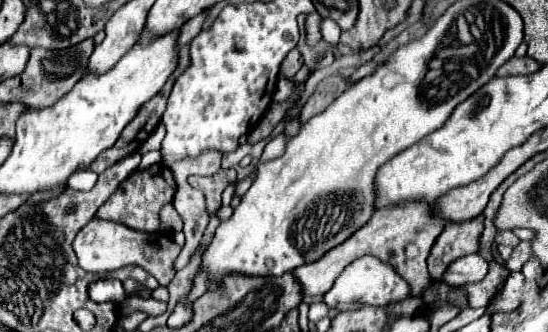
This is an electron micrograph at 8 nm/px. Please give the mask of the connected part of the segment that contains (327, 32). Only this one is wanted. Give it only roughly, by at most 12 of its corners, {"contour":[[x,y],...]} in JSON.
{"contour":[[333,20],[320,25],[323,39],[336,46],[340,42],[340,28]]}

